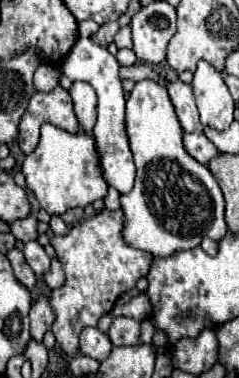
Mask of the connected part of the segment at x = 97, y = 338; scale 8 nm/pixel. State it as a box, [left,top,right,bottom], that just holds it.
[79,327,113,361]

